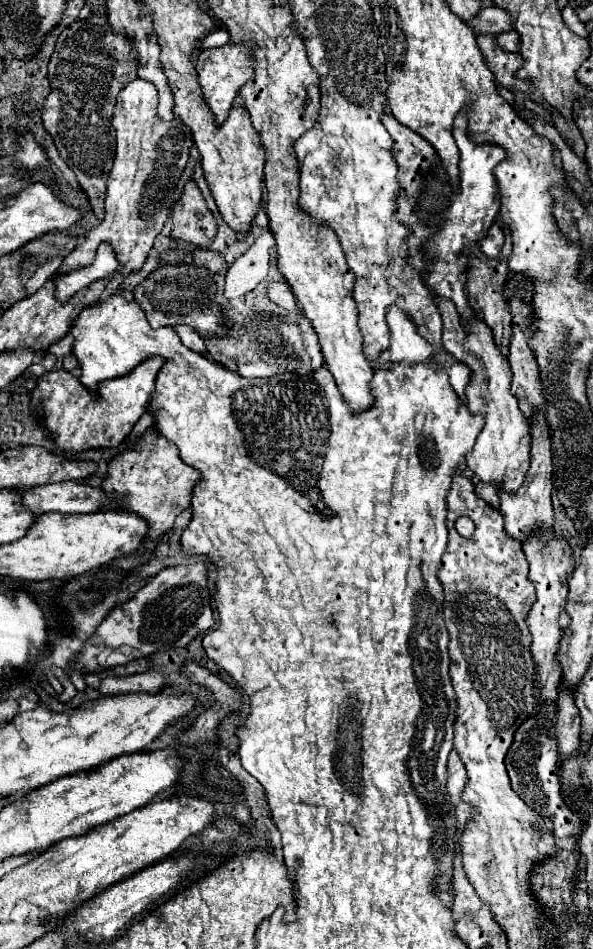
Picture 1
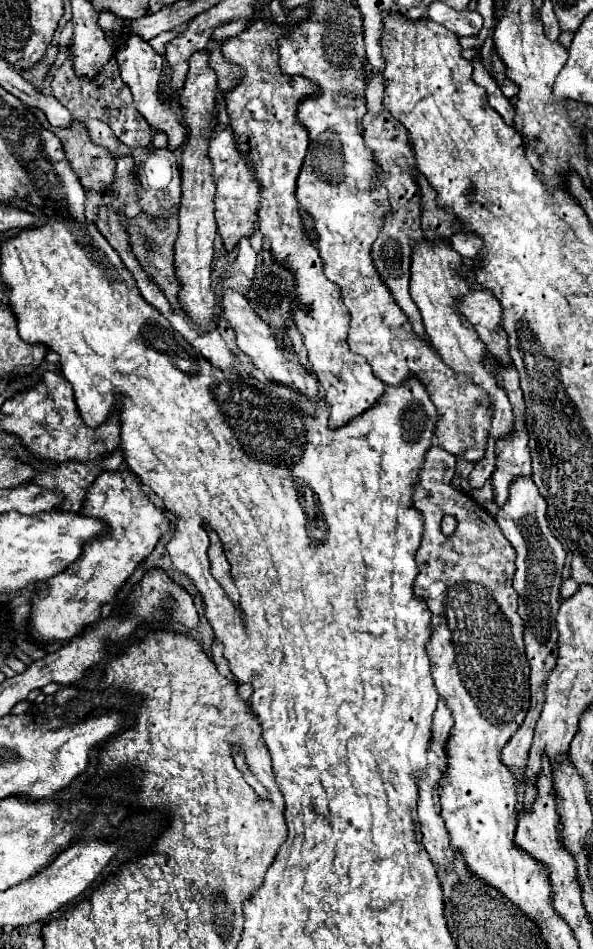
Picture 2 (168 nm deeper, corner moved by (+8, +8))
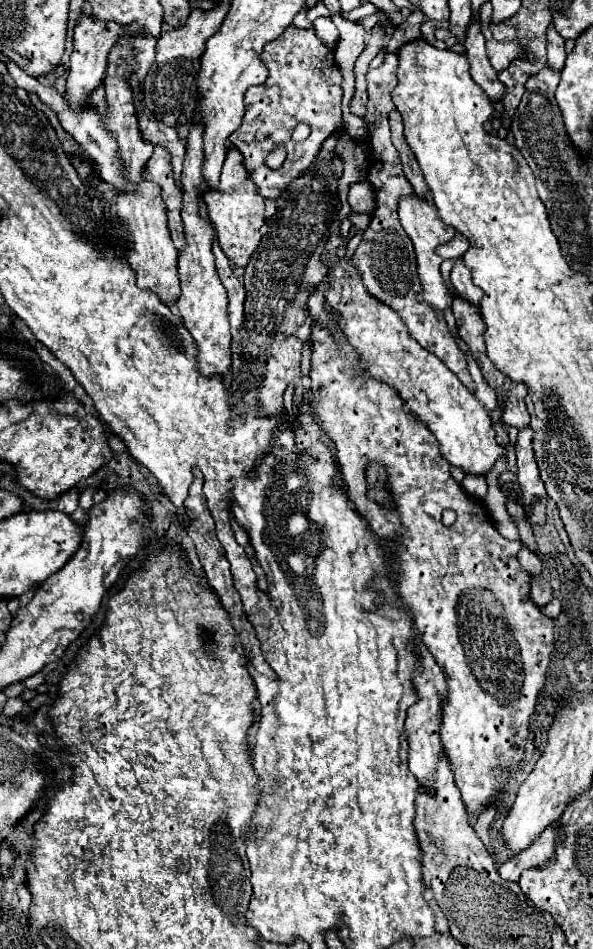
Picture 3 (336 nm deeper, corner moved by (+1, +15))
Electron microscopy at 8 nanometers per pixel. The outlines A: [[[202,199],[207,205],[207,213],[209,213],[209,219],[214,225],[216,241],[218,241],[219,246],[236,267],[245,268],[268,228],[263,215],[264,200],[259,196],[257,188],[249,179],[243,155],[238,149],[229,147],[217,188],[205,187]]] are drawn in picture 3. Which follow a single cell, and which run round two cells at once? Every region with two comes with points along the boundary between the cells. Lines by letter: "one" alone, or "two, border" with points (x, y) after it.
A: one

